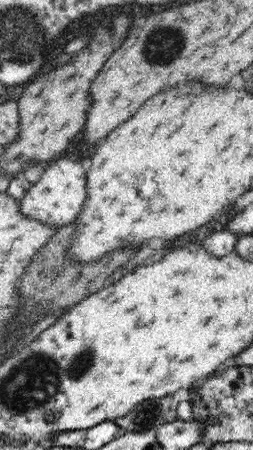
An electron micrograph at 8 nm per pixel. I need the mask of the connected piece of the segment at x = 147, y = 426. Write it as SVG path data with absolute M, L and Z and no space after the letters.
M172 395L147 399L133 407L129 414L115 421L127 432L151 430L155 426L177 419L179 411L177 404Z

